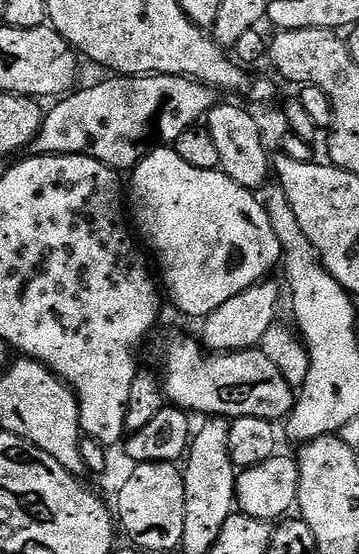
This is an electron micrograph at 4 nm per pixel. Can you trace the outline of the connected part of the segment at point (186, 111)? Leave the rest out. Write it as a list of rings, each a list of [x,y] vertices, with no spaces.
[[[146,74],[144,76],[109,76],[106,82],[97,82],[94,86],[89,86],[86,90],[82,88],[74,89],[72,92],[64,95],[60,100],[52,103],[53,107],[48,107],[47,113],[41,120],[41,131],[37,133],[37,137],[31,143],[31,150],[34,155],[39,154],[82,154],[88,158],[99,160],[103,164],[107,164],[113,170],[118,172],[132,171],[137,163],[142,162],[151,151],[158,148],[172,147],[178,140],[179,136],[183,136],[183,132],[187,132],[187,128],[198,125],[208,115],[209,111],[215,105],[215,91],[212,86],[207,86],[203,82],[196,82],[194,78],[183,78],[179,74]]]

